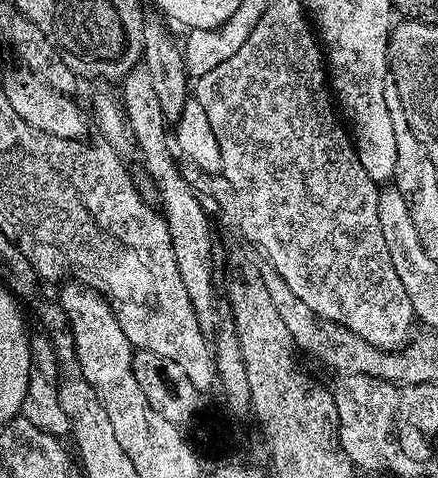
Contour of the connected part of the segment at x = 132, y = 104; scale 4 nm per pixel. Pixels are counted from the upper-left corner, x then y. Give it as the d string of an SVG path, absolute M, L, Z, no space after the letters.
M142 64L133 67L122 78L122 86L122 111L126 115L130 137L143 153L143 166L159 189L159 198L163 201L161 210L171 233L181 280L185 280L185 290L189 292L191 303L195 305L200 323L207 324L215 314L215 278L211 275L211 224L207 220L207 210L201 204L203 202L200 195L186 182L180 170L180 163L175 162L176 155L169 141L169 123L161 112L157 91L154 90L153 80L149 77L149 68Z

